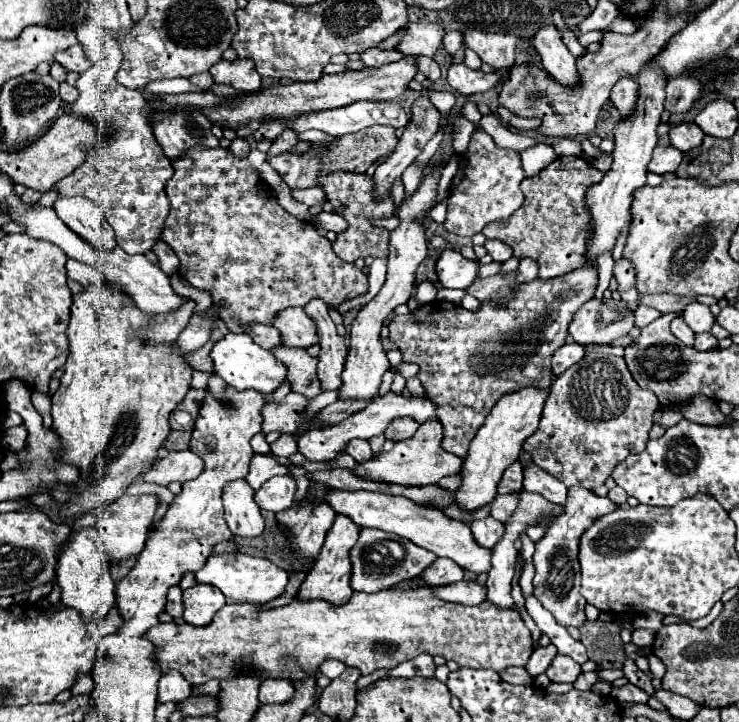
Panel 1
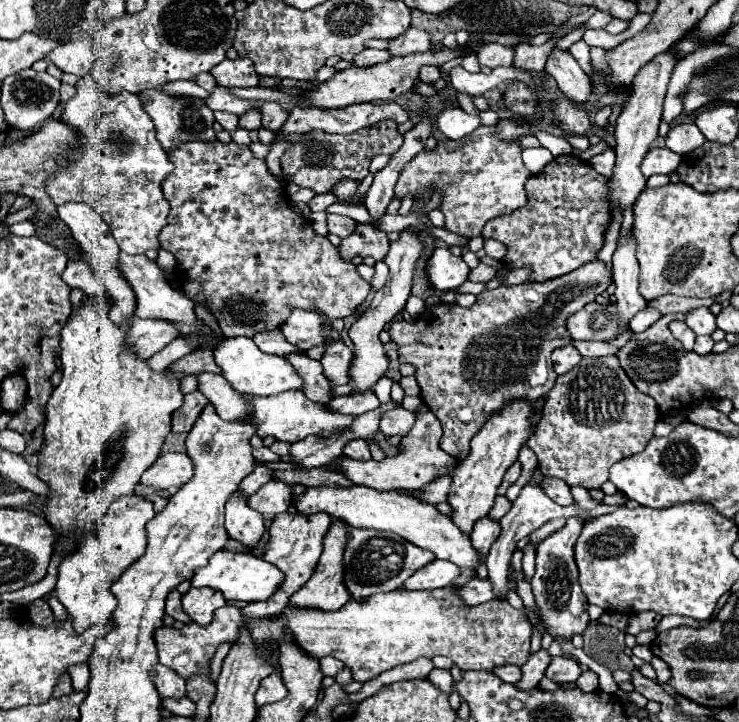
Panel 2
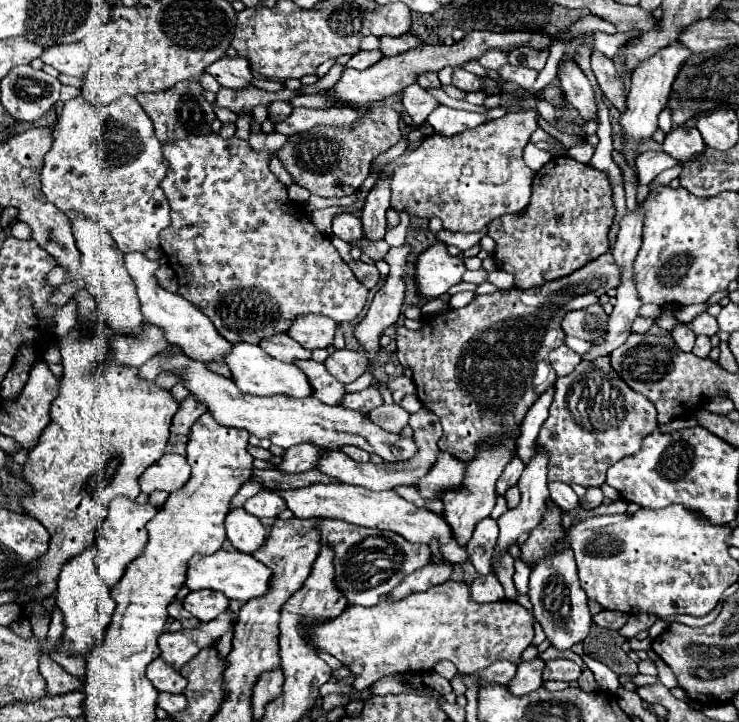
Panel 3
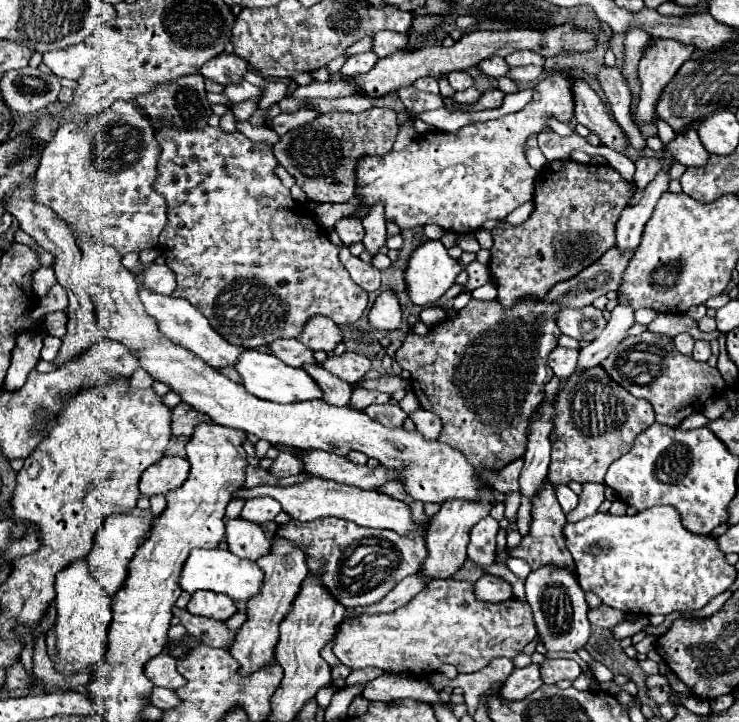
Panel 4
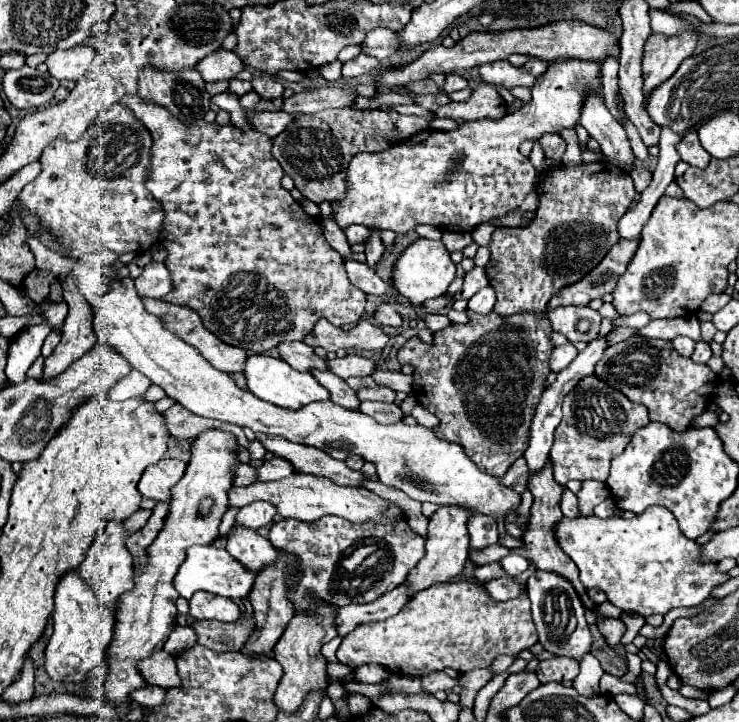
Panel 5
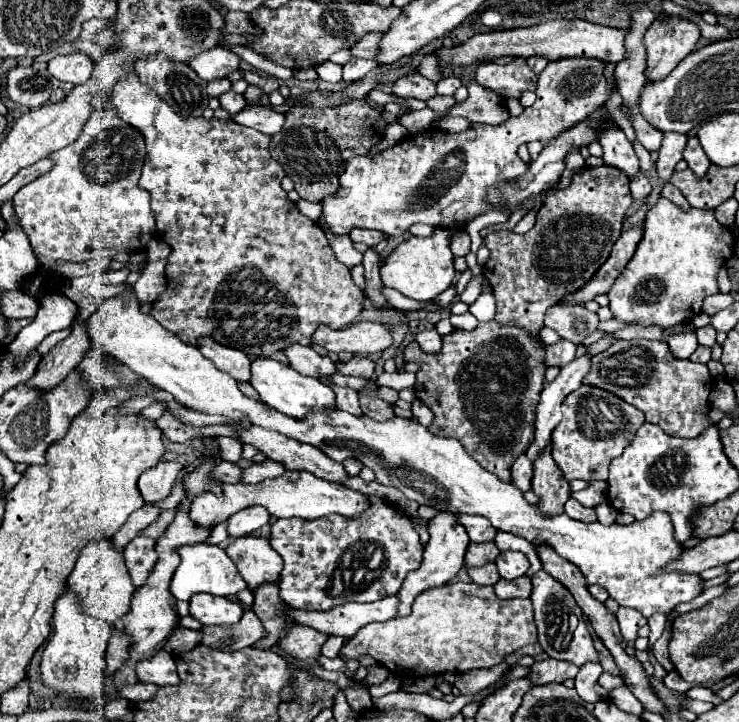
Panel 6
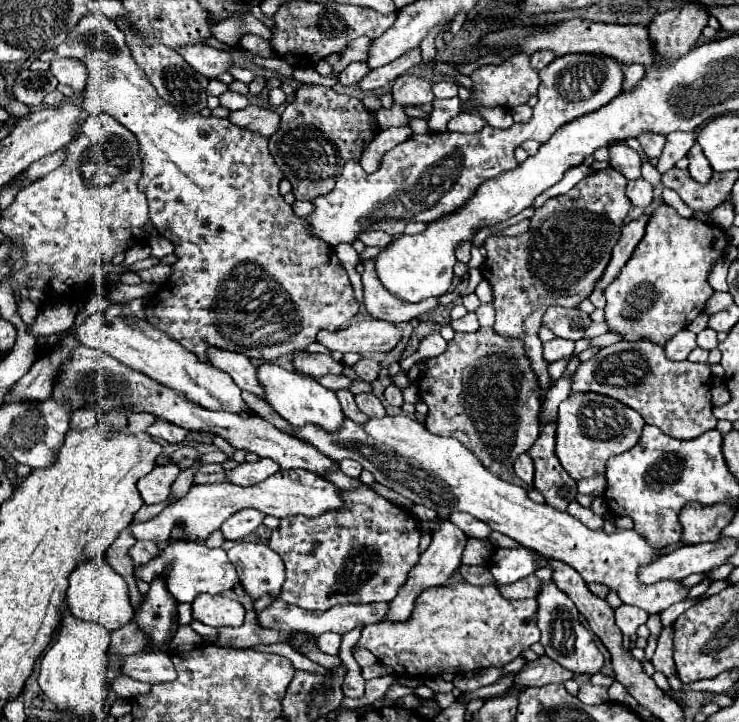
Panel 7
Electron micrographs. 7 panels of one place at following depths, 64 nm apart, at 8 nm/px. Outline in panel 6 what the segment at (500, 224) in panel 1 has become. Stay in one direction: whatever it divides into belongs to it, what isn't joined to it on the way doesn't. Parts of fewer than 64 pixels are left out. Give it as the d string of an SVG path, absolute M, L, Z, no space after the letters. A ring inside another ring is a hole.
M606 164L596 168L584 166L574 174L568 188L550 190L546 194L546 200L542 202L536 214L536 224L532 230L528 230L526 234L516 234L512 230L498 230L486 236L484 244L490 250L490 260L486 262L484 268L486 280L490 282L490 288L496 296L496 316L494 316L496 322L500 324L514 322L526 328L532 336L538 336L544 324L546 310L558 304L558 300L568 292L582 288L592 278L592 274L604 264L612 246L620 238L624 214L634 202L628 184L630 178L618 168Z

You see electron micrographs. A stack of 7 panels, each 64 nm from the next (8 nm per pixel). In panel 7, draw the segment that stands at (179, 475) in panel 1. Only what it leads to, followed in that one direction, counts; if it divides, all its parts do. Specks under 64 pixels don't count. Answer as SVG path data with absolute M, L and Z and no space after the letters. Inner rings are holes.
M158 464L154 470L138 480L138 490L144 504L158 504L170 496L170 486L176 480L180 468L176 464Z

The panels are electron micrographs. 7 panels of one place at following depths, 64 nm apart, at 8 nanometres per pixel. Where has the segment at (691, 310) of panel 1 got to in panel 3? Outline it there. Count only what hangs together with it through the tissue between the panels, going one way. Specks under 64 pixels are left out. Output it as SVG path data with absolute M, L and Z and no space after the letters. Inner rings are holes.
M702 312L698 314L690 324L694 334L704 334L704 336L714 336L718 332L718 324L716 324L716 318L710 316L708 312Z

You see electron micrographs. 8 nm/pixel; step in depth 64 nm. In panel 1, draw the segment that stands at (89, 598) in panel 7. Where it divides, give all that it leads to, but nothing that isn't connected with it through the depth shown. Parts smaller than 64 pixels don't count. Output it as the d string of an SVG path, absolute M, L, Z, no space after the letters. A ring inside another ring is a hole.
M124 494L102 510L98 530L100 530L102 542L104 542L106 554L114 560L114 564L118 564L120 560L124 560L132 554L138 554L144 548L146 532L148 532L148 526L154 518L154 512L156 512L158 504L160 504L160 498L156 494L142 494L142 496Z

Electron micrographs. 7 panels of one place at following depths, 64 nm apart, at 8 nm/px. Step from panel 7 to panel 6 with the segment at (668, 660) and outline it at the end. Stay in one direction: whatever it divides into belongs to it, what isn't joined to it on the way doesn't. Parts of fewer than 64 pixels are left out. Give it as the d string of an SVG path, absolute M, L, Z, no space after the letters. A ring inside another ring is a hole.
M664 630L662 636L656 640L656 644L652 646L652 652L656 656L656 660L664 666L664 670L674 670L672 662L670 662L670 656L668 656L668 642L670 642L670 630Z

